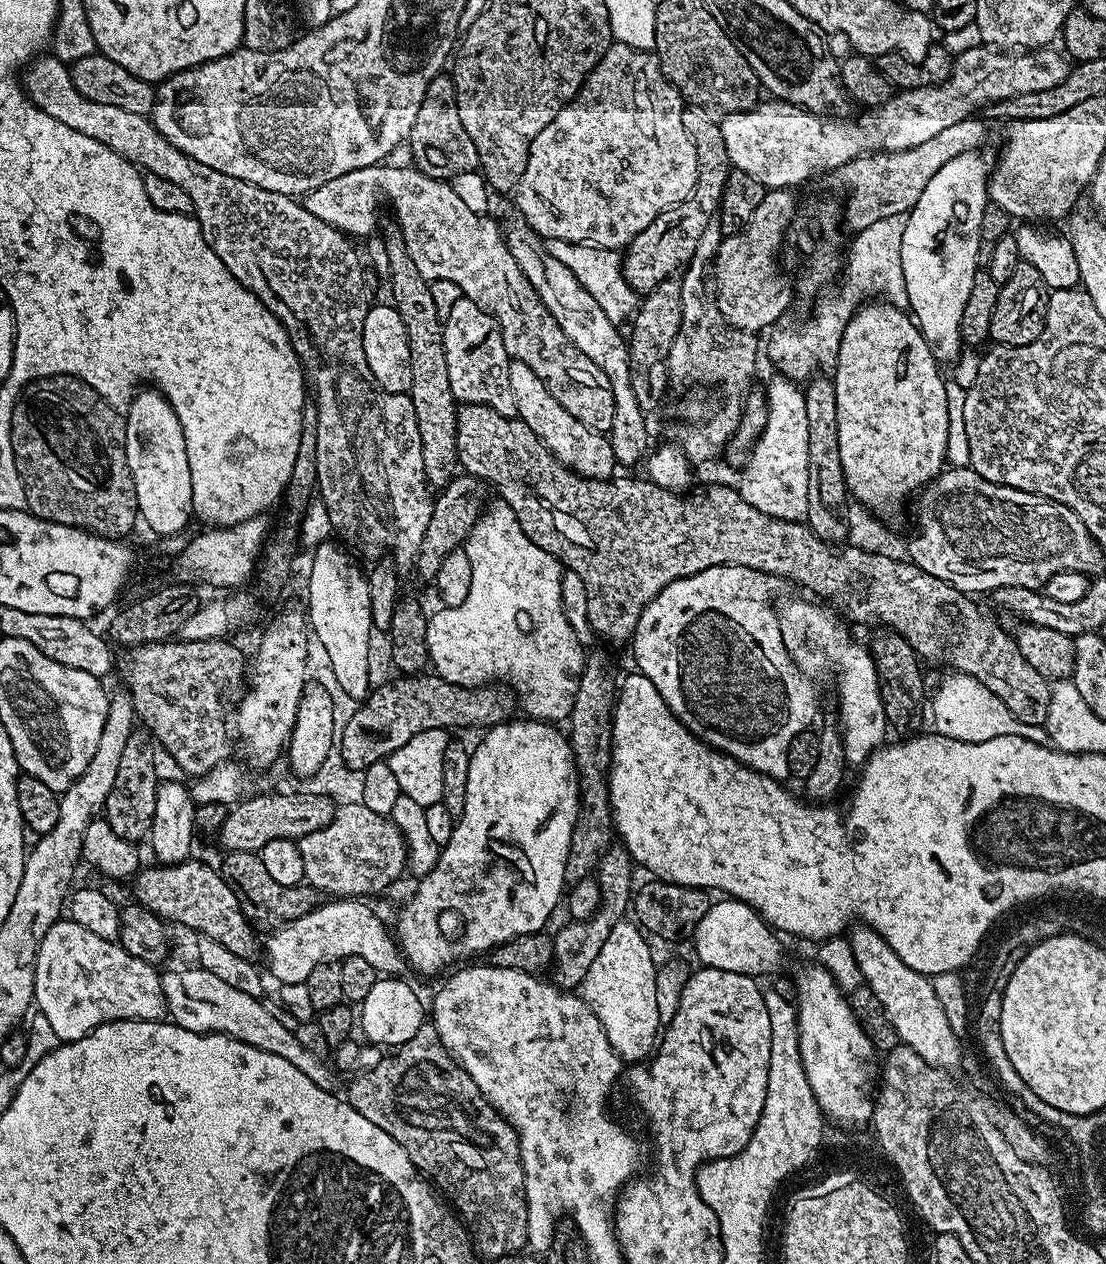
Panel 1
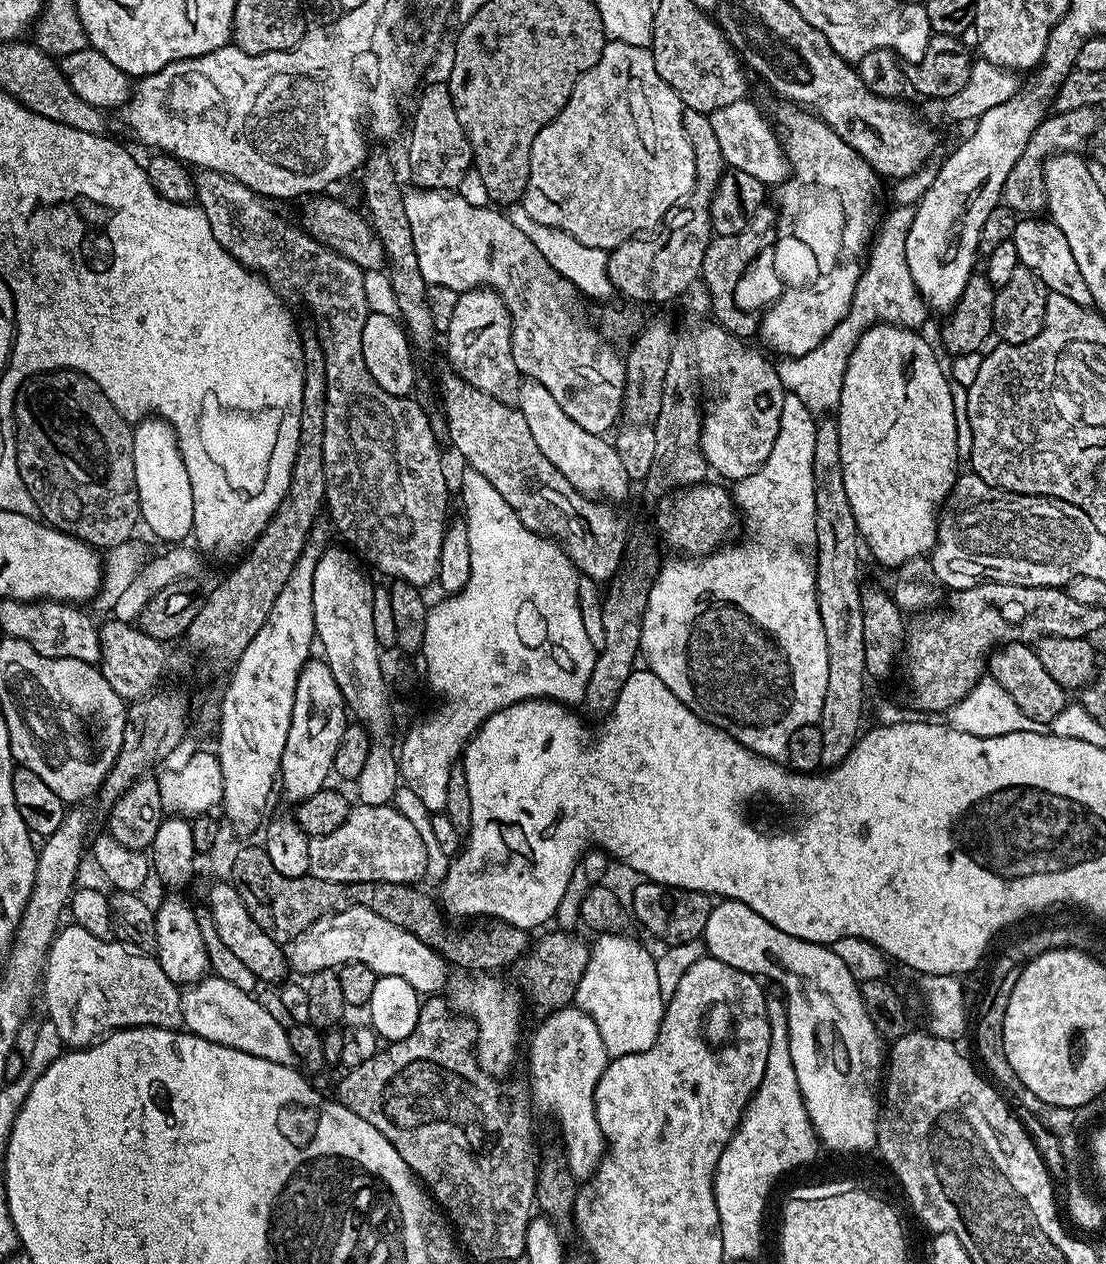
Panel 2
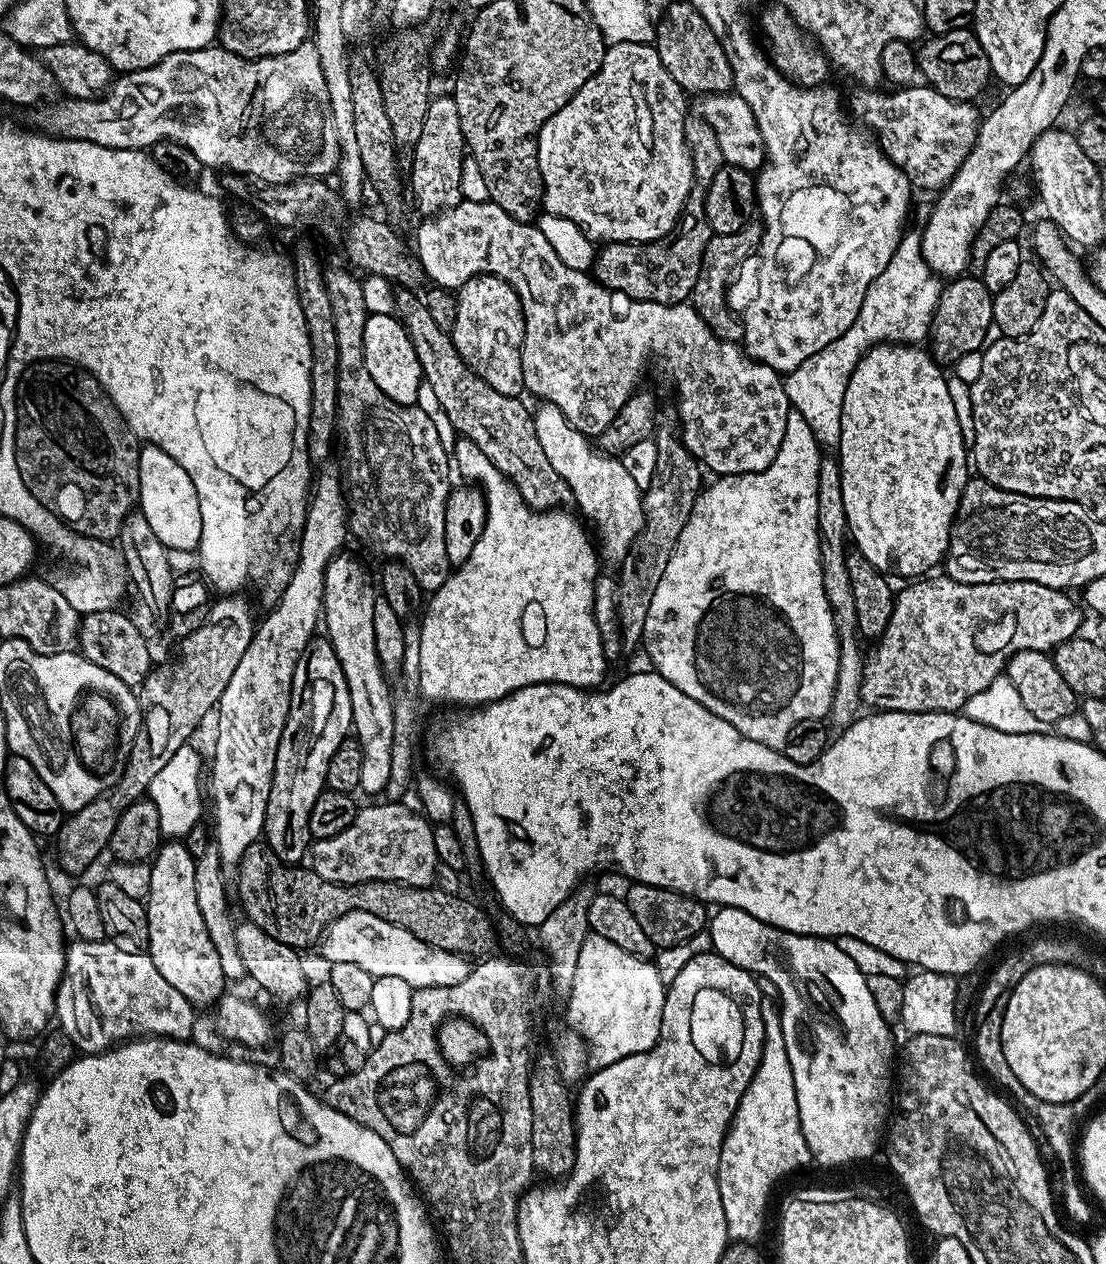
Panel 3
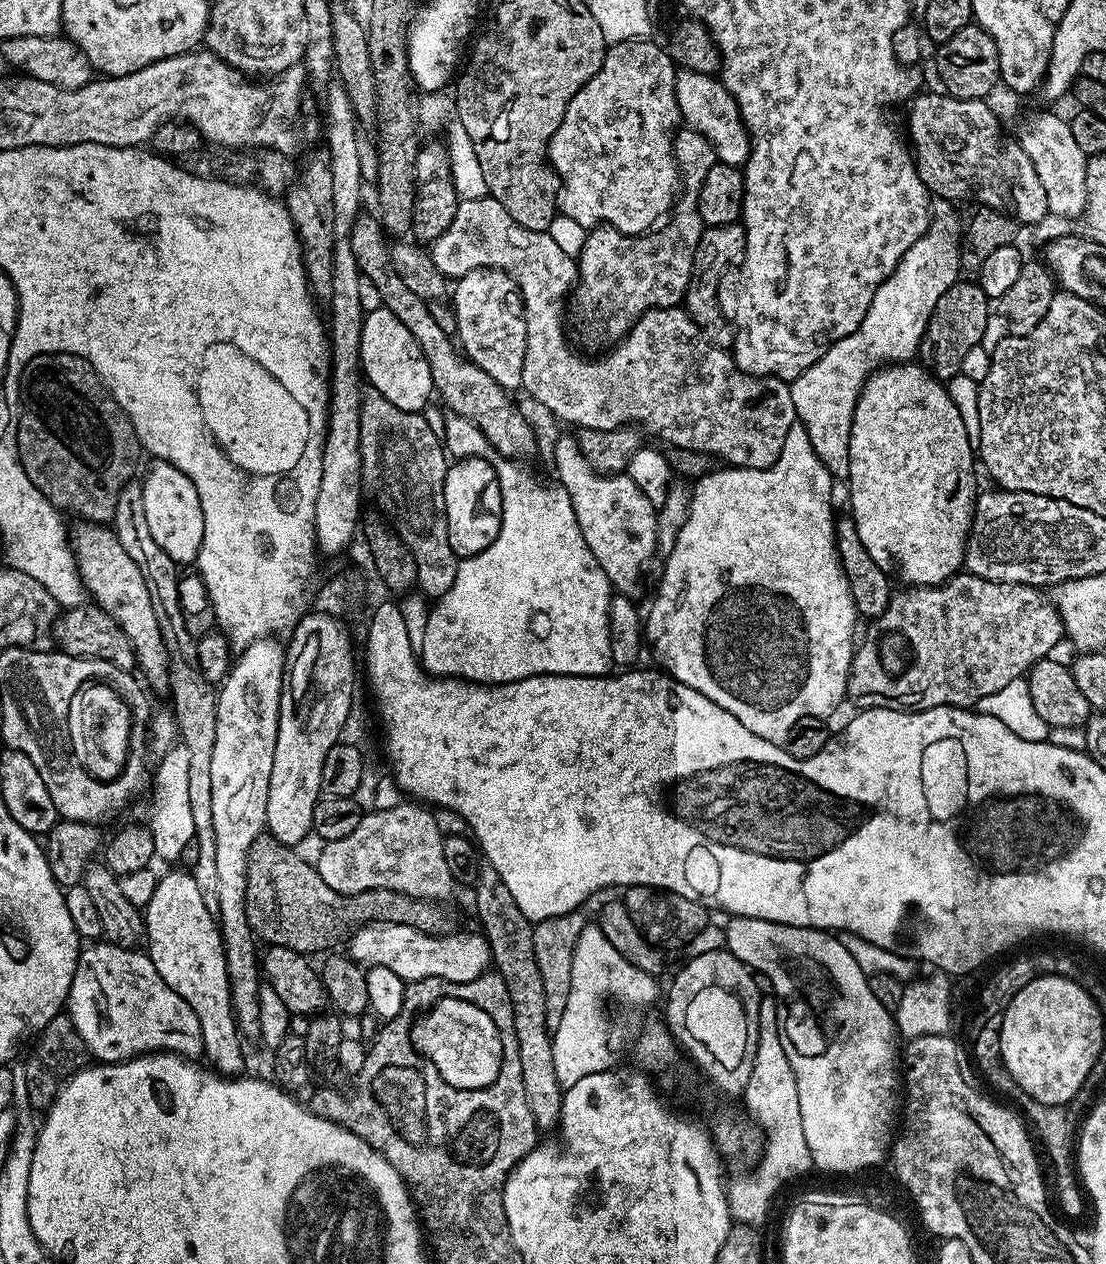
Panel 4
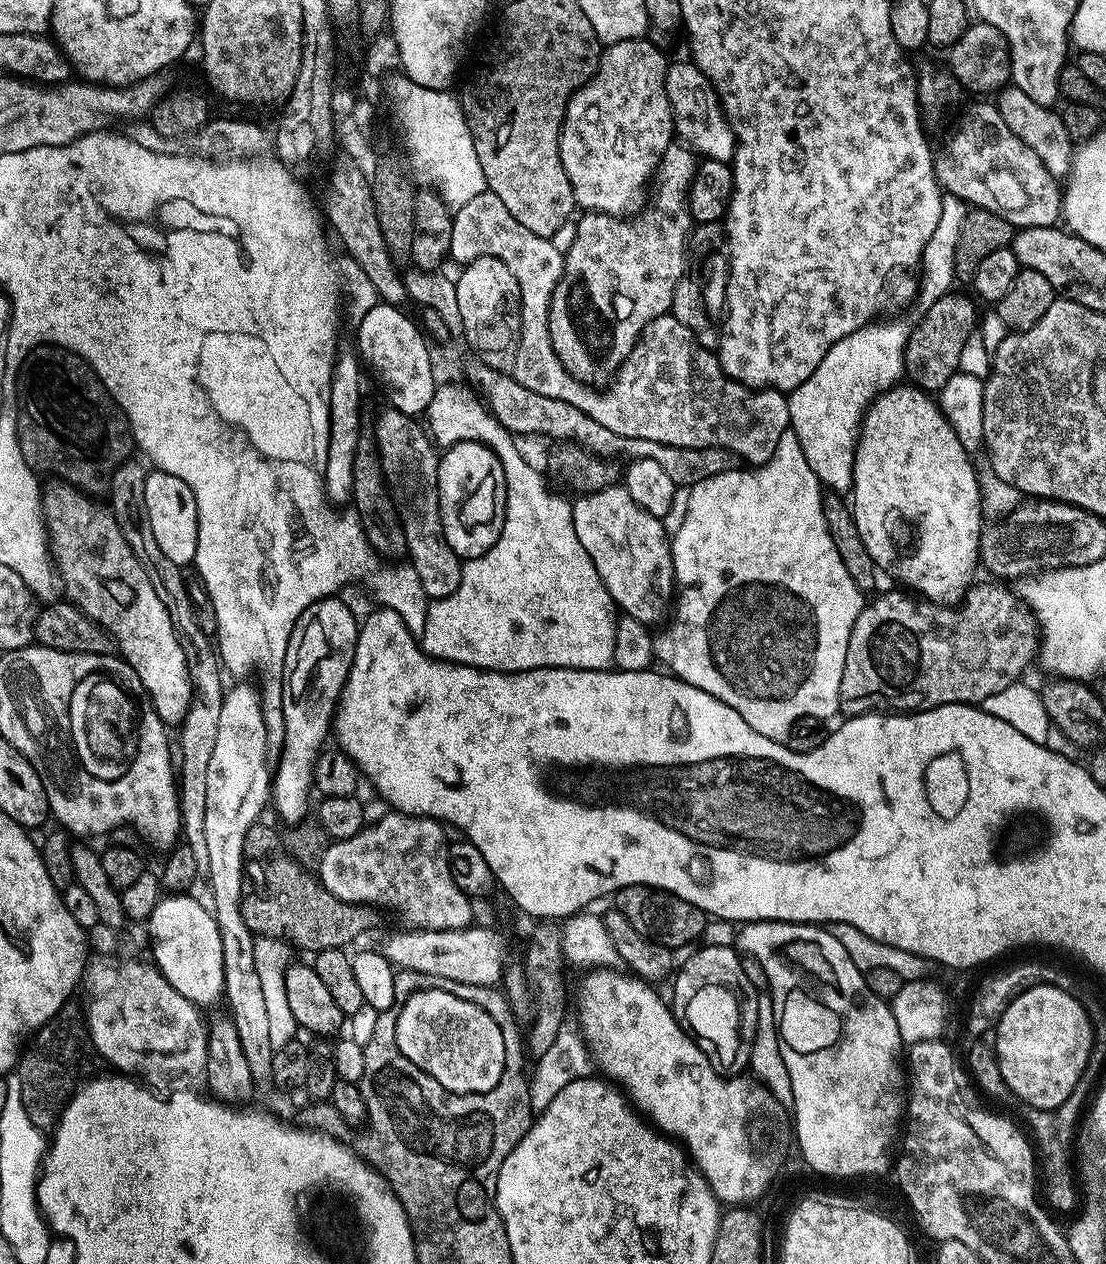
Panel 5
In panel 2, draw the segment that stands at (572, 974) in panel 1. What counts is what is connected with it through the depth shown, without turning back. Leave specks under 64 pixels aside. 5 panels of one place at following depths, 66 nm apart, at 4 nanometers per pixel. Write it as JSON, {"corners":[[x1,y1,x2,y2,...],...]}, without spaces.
{"corners":[[553,930,549,936,540,940,540,945,533,947,518,965,520,980,524,983,523,991,543,1010,555,1010,569,1007,576,999,576,987,586,974,590,944,579,940,578,935,569,931]]}

